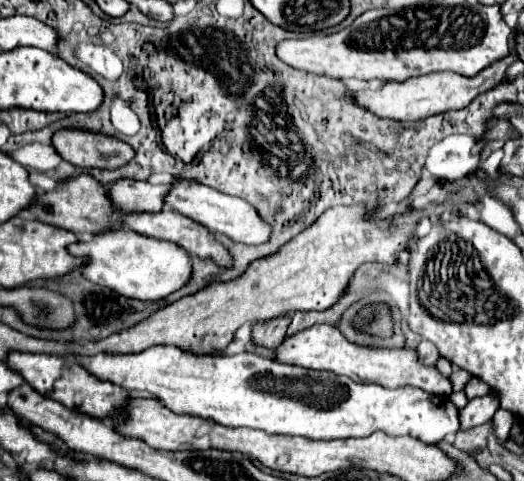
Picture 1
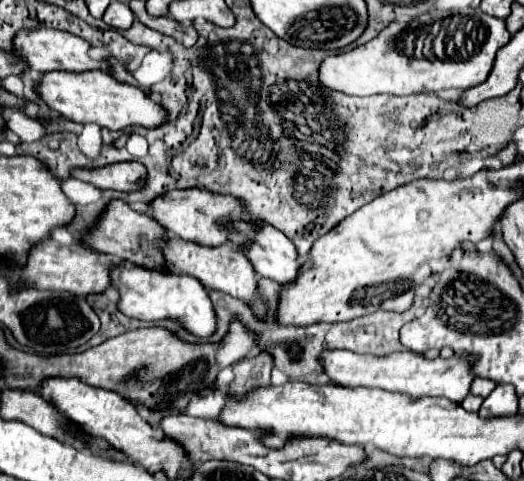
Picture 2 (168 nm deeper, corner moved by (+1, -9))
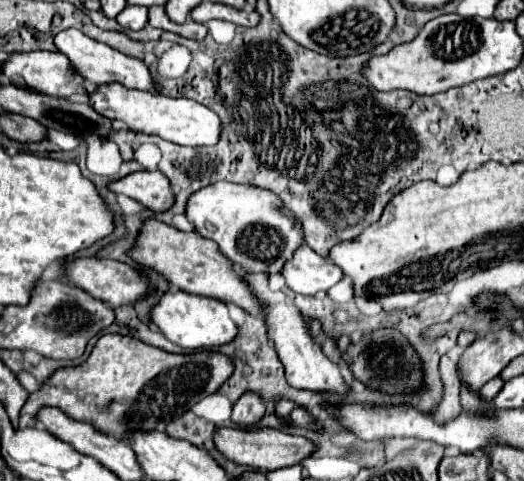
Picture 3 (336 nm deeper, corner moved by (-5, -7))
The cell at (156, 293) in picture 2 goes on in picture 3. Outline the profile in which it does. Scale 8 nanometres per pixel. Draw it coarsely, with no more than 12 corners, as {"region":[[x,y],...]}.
{"region":[[168,291],[150,321],[178,347],[236,339],[228,307]]}

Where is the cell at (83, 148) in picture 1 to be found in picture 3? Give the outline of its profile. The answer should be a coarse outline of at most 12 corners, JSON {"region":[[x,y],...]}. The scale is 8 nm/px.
{"region":[[136,171],[110,185],[164,213],[174,205],[160,171]]}

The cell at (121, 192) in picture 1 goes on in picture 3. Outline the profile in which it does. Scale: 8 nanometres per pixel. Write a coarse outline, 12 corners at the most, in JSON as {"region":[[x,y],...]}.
{"region":[[230,181],[196,191],[196,231],[246,273],[304,243],[282,199]]}

